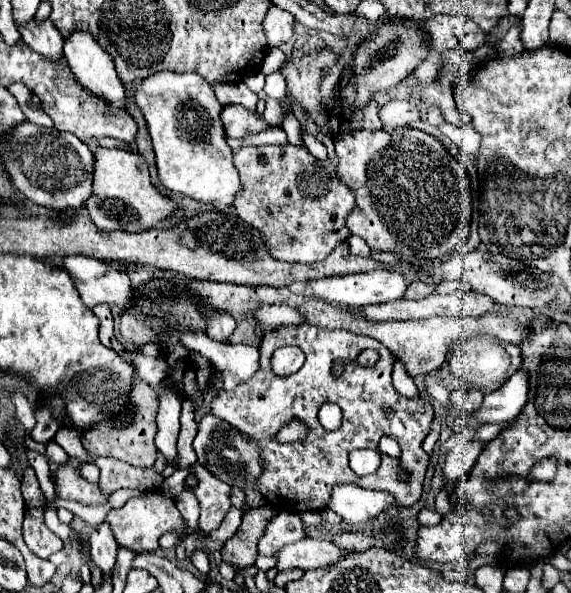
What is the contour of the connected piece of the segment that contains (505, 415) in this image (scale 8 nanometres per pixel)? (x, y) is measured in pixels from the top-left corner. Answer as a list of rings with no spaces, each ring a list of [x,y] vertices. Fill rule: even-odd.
[[[520,367],[506,381],[506,385],[502,385],[502,389],[486,393],[482,409],[476,411],[476,419],[484,423],[512,421],[526,405],[526,397],[528,397],[528,375],[526,369]]]

